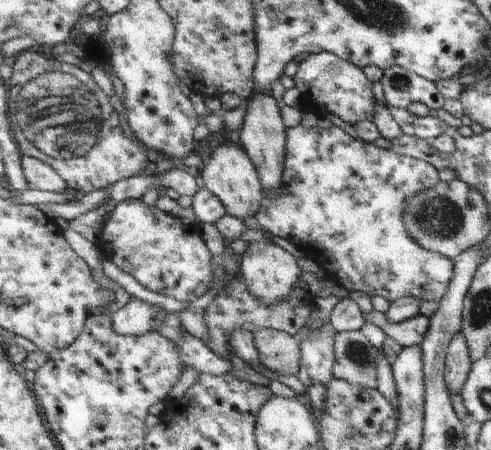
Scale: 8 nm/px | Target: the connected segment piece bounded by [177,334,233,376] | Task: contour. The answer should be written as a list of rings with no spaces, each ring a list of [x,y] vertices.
[[[185,334],[183,340],[177,342],[179,350],[183,350],[183,366],[193,366],[199,374],[213,376],[229,376],[233,372],[233,364],[213,352],[205,342],[197,340],[191,334]]]

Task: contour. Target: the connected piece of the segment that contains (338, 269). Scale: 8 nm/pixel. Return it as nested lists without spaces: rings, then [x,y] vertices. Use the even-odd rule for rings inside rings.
[[[297,126],[287,128],[287,170],[283,178],[283,192],[279,198],[273,196],[273,192],[265,192],[263,210],[255,218],[263,230],[289,240],[305,252],[305,256],[315,258],[315,264],[323,266],[325,274],[349,292],[365,292],[369,298],[383,296],[389,302],[409,296],[441,302],[451,288],[455,262],[417,244],[409,236],[403,220],[407,200],[437,184],[441,184],[439,170],[427,160],[401,156],[393,150],[355,140],[337,126],[327,130]]]

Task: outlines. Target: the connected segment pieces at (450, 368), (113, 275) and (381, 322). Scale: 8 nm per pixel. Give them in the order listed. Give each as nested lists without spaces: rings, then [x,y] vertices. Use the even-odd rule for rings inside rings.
[[[457,334],[449,348],[447,372],[445,372],[447,388],[449,388],[451,396],[459,396],[469,382],[473,366],[475,366],[475,360],[471,356],[473,354],[471,354],[471,346],[469,346],[467,338],[463,334]]]
[[[105,260],[105,276],[111,278],[117,286],[121,286],[129,296],[137,296],[145,302],[151,302],[151,304],[157,304],[161,306],[163,310],[167,310],[169,314],[179,314],[183,310],[189,308],[189,302],[181,302],[177,298],[171,298],[171,296],[163,296],[163,294],[157,294],[149,288],[145,288],[143,284],[139,284],[131,274],[125,274],[117,264],[113,262],[107,262]]]
[[[375,310],[375,312],[369,316],[369,320],[371,320],[375,326],[379,326],[379,328],[387,334],[387,338],[395,338],[395,340],[399,340],[399,344],[403,344],[405,348],[413,348],[413,346],[421,346],[421,344],[423,344],[423,340],[427,338],[427,334],[429,334],[429,330],[431,330],[431,320],[433,320],[433,318],[427,318],[427,316],[421,316],[421,314],[419,314],[419,316],[403,322],[403,324],[397,324],[397,322],[389,320],[387,314]]]

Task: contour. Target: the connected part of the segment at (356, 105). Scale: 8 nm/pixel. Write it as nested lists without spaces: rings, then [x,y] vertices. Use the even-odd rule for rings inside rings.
[[[321,52],[321,54],[311,54],[305,62],[301,62],[301,68],[297,76],[293,78],[295,86],[301,90],[303,106],[305,110],[311,110],[315,114],[325,114],[331,112],[339,116],[341,120],[353,124],[373,120],[375,116],[375,96],[371,92],[373,80],[367,78],[361,66],[333,54],[333,52]]]

